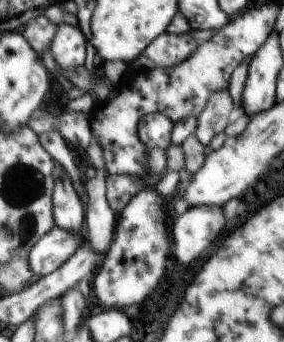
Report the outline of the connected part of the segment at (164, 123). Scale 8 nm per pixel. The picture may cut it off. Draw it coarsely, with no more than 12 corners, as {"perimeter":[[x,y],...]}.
{"perimeter":[[161,112],[142,117],[140,140],[167,150],[174,122]]}

